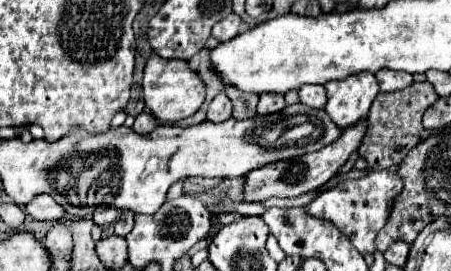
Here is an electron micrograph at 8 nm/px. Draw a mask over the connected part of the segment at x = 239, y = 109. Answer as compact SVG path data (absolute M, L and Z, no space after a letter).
M225 89L227 97L233 103L233 119L241 121L241 119L251 119L257 115L255 107L257 107L257 99L253 93L239 93L239 89Z

